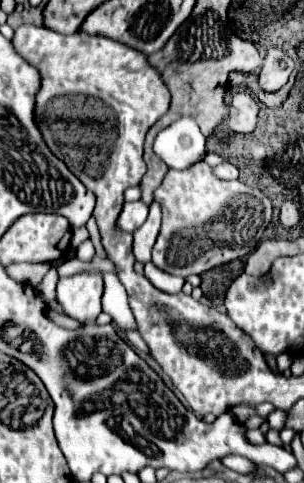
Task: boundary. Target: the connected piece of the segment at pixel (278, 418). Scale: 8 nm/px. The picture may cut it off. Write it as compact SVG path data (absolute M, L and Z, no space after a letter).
M273 410L269 416L267 416L267 420L269 420L269 426L273 428L273 430L277 430L277 432L281 432L283 428L285 428L285 420L287 420L287 412L285 410Z

